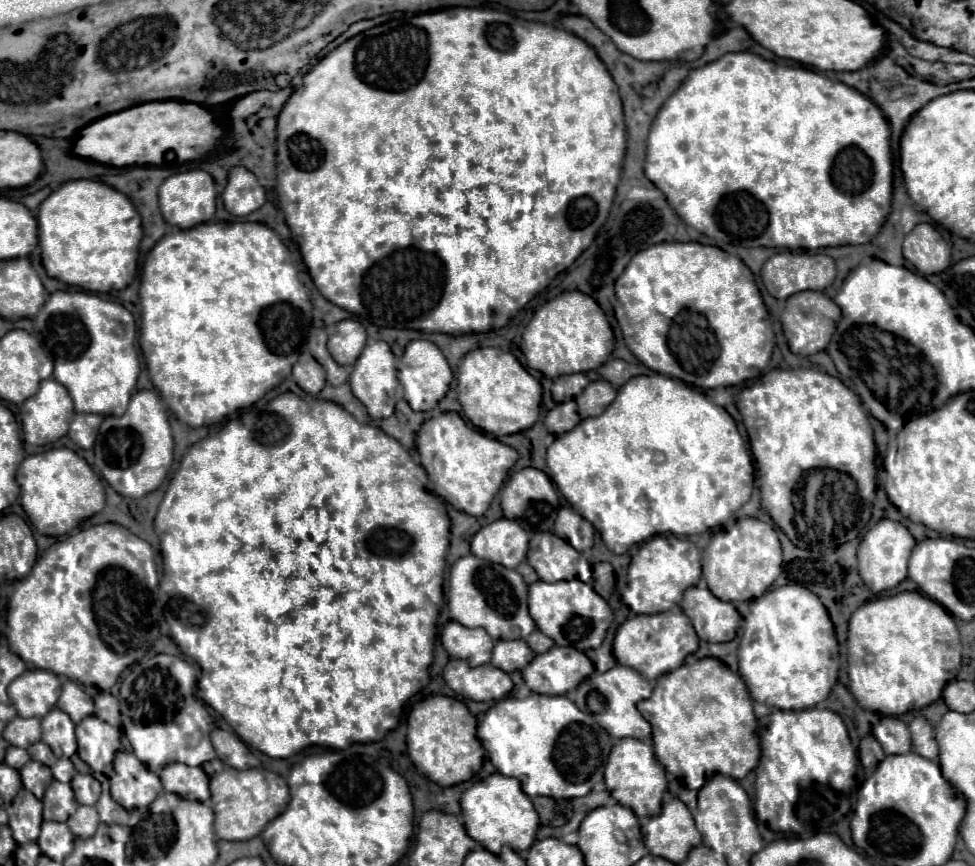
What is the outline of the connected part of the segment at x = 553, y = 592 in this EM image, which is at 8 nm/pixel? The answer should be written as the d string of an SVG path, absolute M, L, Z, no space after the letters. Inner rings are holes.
M570 580L570 582L534 582L528 590L530 596L530 616L536 622L536 626L550 636L556 646L574 646L578 650L598 648L602 644L602 636L606 636L606 630L612 624L612 610L606 604L602 596L594 592L592 586Z

